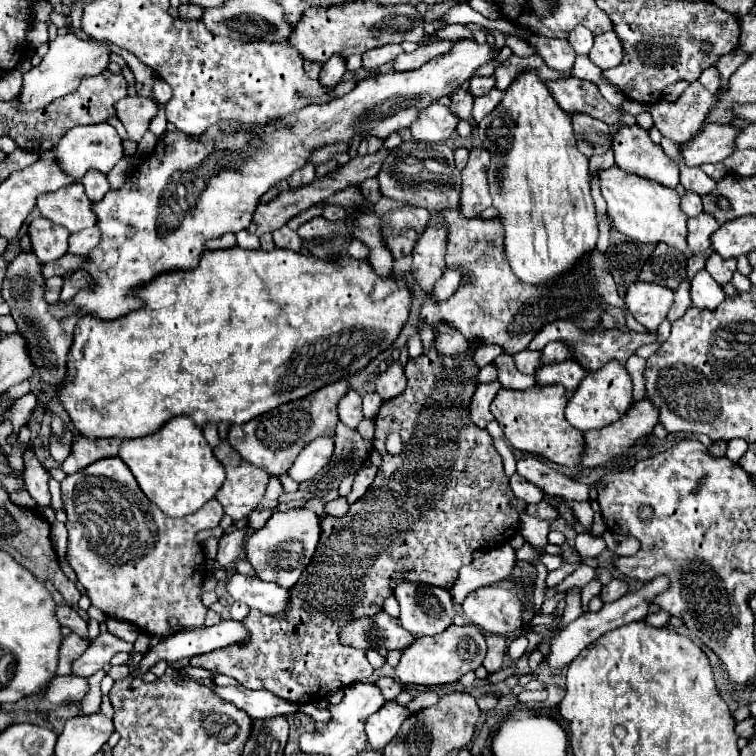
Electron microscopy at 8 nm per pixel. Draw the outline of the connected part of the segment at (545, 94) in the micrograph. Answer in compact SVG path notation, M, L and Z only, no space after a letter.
M526 71L514 81L514 85L510 85L510 89L506 89L502 103L480 121L478 139L492 155L488 185L498 211L496 217L504 227L504 253L510 269L514 269L514 275L524 283L540 287L574 271L584 255L594 251L598 241L598 225L596 207L590 195L588 157L576 149L570 115L556 105L544 81L540 81L534 71Z

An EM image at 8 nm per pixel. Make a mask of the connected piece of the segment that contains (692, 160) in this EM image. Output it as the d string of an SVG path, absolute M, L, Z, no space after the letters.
M708 123L694 139L680 145L680 157L688 167L720 163L734 153L734 137L740 129Z

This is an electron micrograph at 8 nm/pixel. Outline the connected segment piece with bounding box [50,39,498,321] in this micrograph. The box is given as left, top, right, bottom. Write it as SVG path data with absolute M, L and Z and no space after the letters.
M462 39L452 47L450 53L424 63L420 69L404 73L390 71L384 75L368 77L364 81L358 81L356 87L342 99L334 99L322 105L308 105L300 111L294 111L290 127L286 121L280 121L278 125L264 131L232 127L230 123L214 123L202 135L166 131L162 137L158 137L154 151L146 155L132 171L128 181L120 189L108 191L108 195L100 203L92 205L92 211L98 219L100 243L98 247L94 247L94 251L90 251L86 263L80 267L92 277L92 285L84 287L68 303L54 303L50 307L50 315L54 315L54 319L68 319L70 315L92 315L100 321L114 321L130 311L142 309L144 303L140 297L136 297L138 287L144 287L146 283L164 273L196 269L198 259L204 251L204 243L222 237L224 233L236 233L246 229L256 207L260 205L260 197L276 183L288 179L296 169L304 167L316 149L334 143L352 145L356 137L360 137L362 141L368 137L386 139L390 133L410 127L420 109L428 107L442 95L450 95L456 87L460 87L466 79L472 77L476 67L490 63L496 57L498 55L492 53L490 43L480 45Z

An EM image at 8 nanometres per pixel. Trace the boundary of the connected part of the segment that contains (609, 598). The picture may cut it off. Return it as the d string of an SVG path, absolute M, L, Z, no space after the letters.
M612 579L608 585L602 587L602 591L600 591L600 599L602 599L602 603L612 603L612 601L620 599L622 595L626 595L626 591L628 591L628 585L626 585L624 581L620 581L620 579Z

